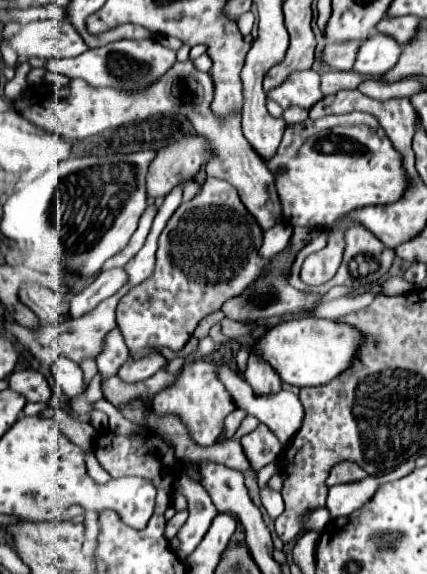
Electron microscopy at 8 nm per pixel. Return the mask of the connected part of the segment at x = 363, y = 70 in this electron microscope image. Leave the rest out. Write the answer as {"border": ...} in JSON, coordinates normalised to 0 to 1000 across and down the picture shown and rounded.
{"border":[[[874,59],[845,77],[827,122],[841,125],[845,132],[888,136],[930,111],[934,98],[939,80],[916,63]]]}

